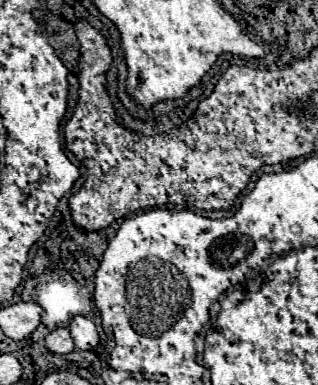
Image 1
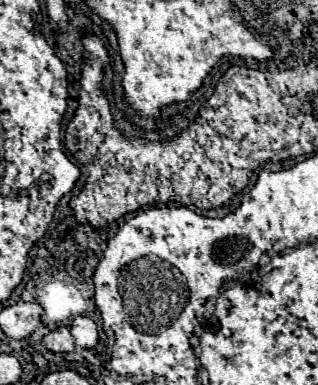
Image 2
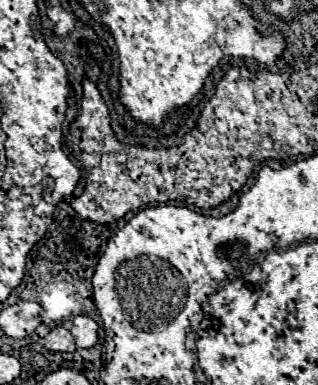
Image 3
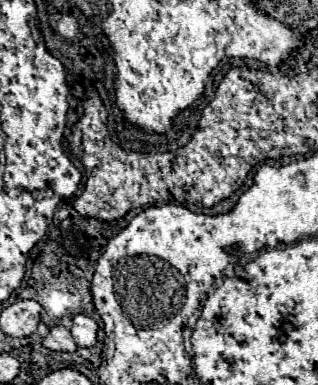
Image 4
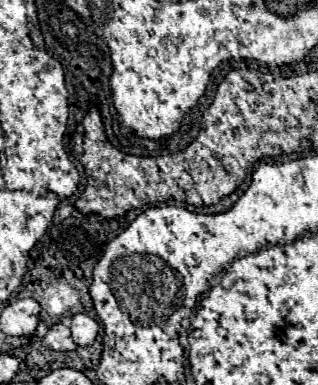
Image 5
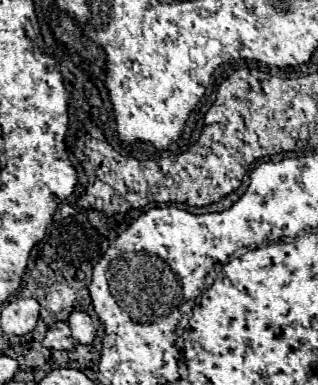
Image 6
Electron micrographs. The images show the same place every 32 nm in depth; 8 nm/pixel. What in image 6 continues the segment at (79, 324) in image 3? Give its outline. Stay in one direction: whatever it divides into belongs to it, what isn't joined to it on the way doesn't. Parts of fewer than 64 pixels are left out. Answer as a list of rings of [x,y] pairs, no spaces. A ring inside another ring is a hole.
[[[74,310],[68,318],[68,326],[72,330],[72,338],[78,344],[90,344],[96,338],[96,326],[94,320],[86,312]]]

